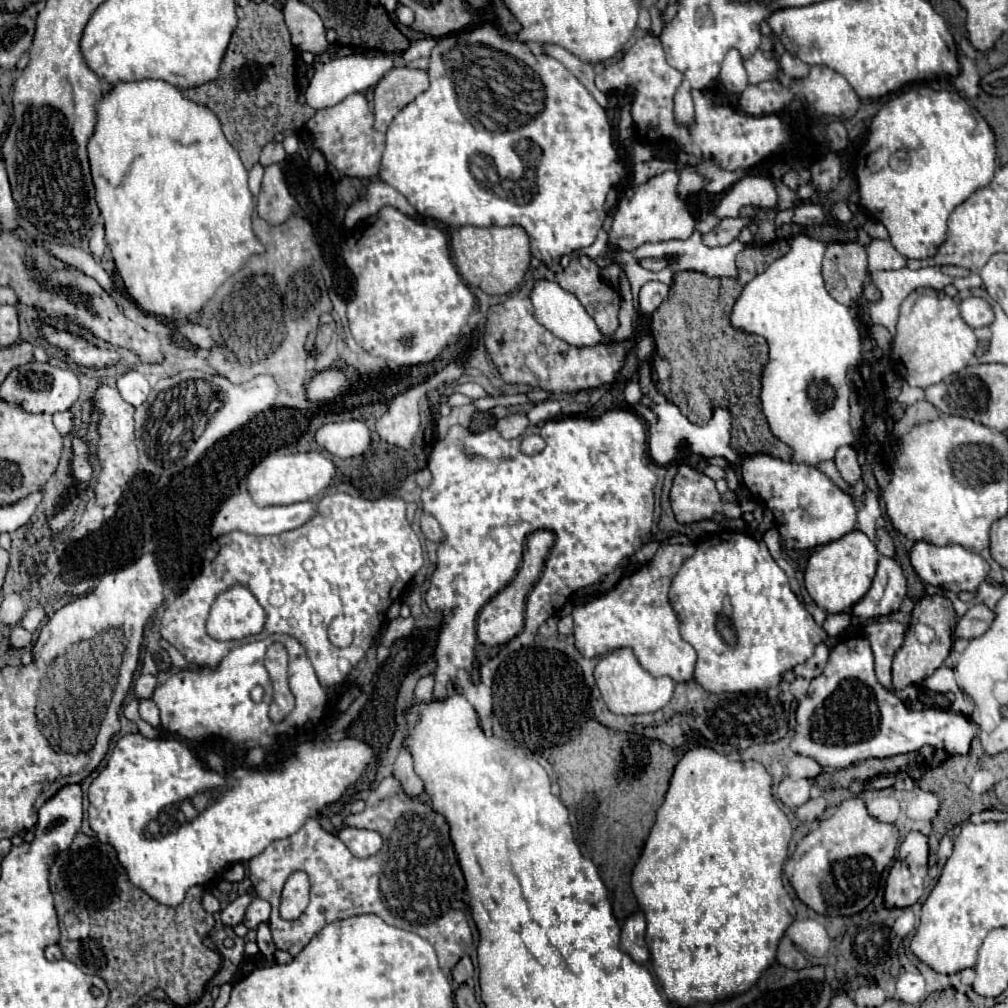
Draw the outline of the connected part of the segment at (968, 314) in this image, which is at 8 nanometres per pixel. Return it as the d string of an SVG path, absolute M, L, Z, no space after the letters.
M965 298L961 300L961 318L971 326L971 328L981 328L981 326L989 326L993 322L993 308L987 300L983 298Z

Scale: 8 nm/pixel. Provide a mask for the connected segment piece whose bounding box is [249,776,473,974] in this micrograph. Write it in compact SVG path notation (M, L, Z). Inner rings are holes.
M387 776L377 788L371 790L365 810L353 816L353 820L359 820L353 822L353 826L377 830L381 834L383 848L379 854L363 860L355 858L335 834L325 832L317 820L307 820L299 832L285 840L271 842L249 862L249 880L253 892L271 904L269 928L275 946L291 956L297 956L325 924L359 914L377 914L387 924L417 932L421 938L429 940L437 952L441 970L451 974L453 966L471 948L473 936L463 904L465 880L443 816L429 812L427 806L423 806L417 798L403 794L399 782L393 776ZM389 836L391 858L387 854ZM295 872L305 872L309 876L311 900L297 920L281 920L281 890L287 878Z

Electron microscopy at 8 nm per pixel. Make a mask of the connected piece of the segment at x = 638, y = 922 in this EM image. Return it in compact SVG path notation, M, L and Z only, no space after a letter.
M643 912L629 916L621 930L621 948L639 964L651 958L649 948L645 944L645 930L647 930L647 922L645 922Z

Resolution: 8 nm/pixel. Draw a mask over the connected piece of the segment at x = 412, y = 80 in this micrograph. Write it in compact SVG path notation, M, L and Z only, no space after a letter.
M407 66L389 70L389 74L377 84L373 92L375 128L385 132L395 114L427 88L429 88L429 78L425 70L407 68Z

